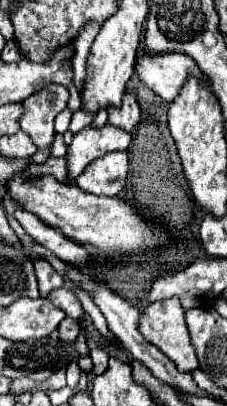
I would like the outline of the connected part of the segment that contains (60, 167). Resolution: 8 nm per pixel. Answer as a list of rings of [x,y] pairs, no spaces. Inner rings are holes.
[[[49,157],[43,165],[29,165],[25,175],[29,177],[39,177],[39,175],[53,175],[57,181],[69,181],[69,171],[67,171],[67,157],[55,159]]]

